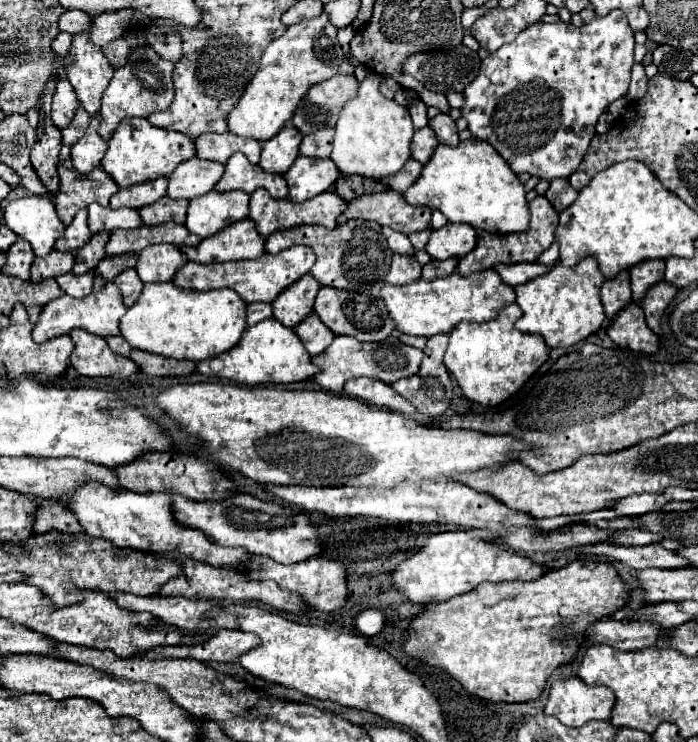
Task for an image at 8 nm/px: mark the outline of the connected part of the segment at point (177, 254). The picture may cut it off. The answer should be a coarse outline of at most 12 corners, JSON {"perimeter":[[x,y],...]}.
{"perimeter":[[172,244],[140,252],[142,282],[172,282],[186,256]]}

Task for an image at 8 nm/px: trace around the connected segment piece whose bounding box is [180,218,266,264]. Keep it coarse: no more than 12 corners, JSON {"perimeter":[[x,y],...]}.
{"perimeter":[[242,220],[196,248],[180,250],[192,262],[260,258],[264,238]]}

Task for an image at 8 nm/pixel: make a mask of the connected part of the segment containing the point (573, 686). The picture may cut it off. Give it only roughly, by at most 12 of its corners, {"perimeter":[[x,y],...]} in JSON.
{"perimeter":[[568,678],[550,688],[544,712],[564,726],[610,722],[610,688]]}

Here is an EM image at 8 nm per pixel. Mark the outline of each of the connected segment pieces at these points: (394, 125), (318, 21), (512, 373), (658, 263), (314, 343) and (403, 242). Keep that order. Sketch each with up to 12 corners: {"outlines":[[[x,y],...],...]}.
{"outlines":[[[360,82],[336,124],[342,174],[382,180],[410,160],[408,108]],[[306,18],[272,40],[228,116],[258,142],[338,74],[338,30]],[[518,304],[450,332],[448,372],[476,404],[500,406],[548,360],[514,328]],[[644,260],[630,270],[632,300],[664,280],[662,260]],[[316,314],[296,328],[312,356],[322,354],[334,332]],[[384,228],[392,252],[412,256],[414,248],[406,234]]]}

